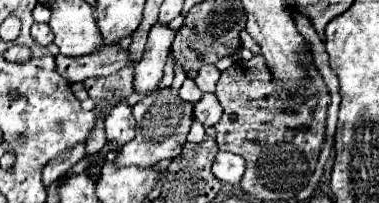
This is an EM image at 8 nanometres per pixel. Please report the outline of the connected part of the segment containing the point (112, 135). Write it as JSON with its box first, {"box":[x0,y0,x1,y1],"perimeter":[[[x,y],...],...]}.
{"box":[105,100,135,150],"perimeter":[[[127,100],[117,102],[109,110],[109,114],[105,116],[105,132],[107,140],[113,142],[113,150],[119,150],[125,142],[135,138],[135,118]]]}

